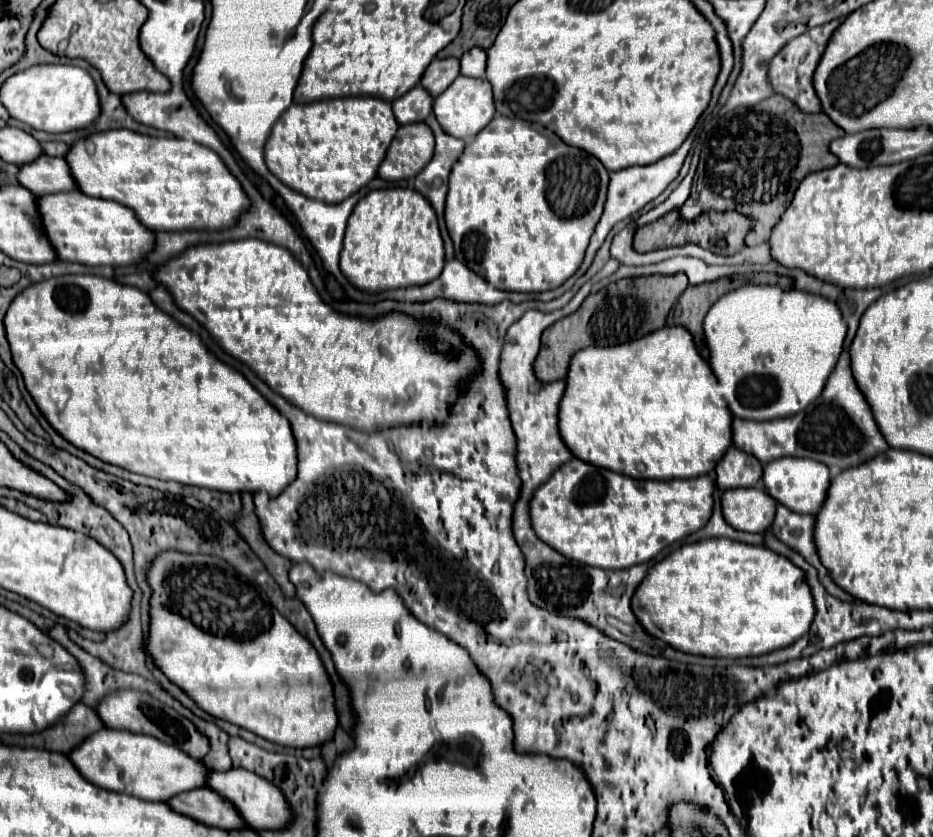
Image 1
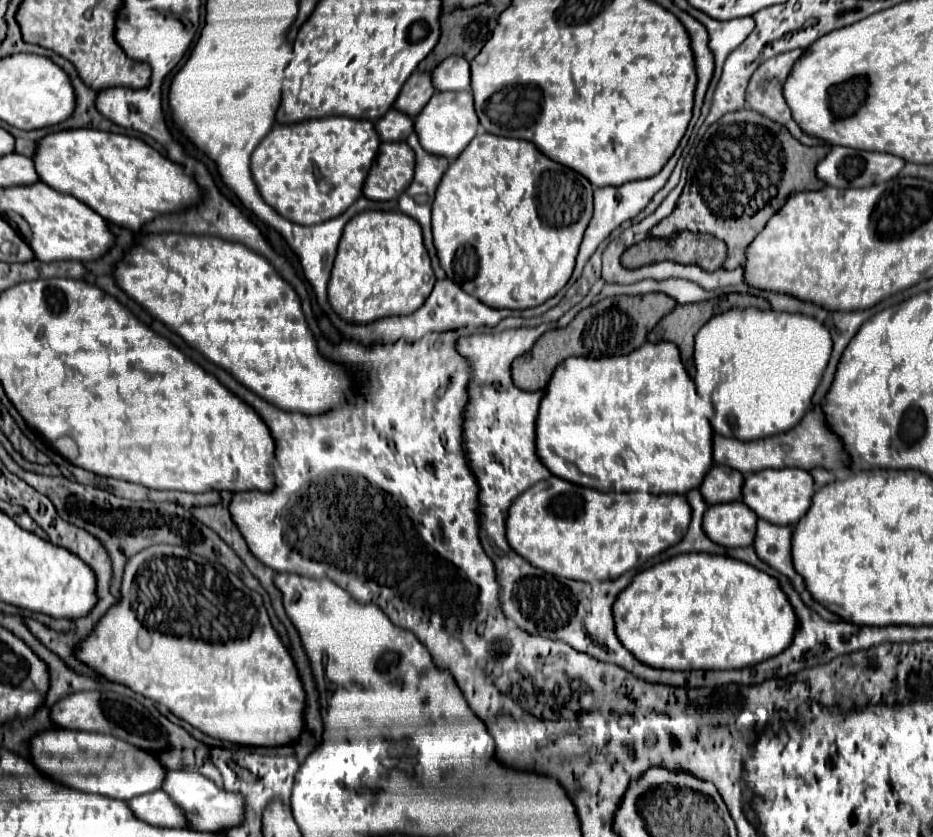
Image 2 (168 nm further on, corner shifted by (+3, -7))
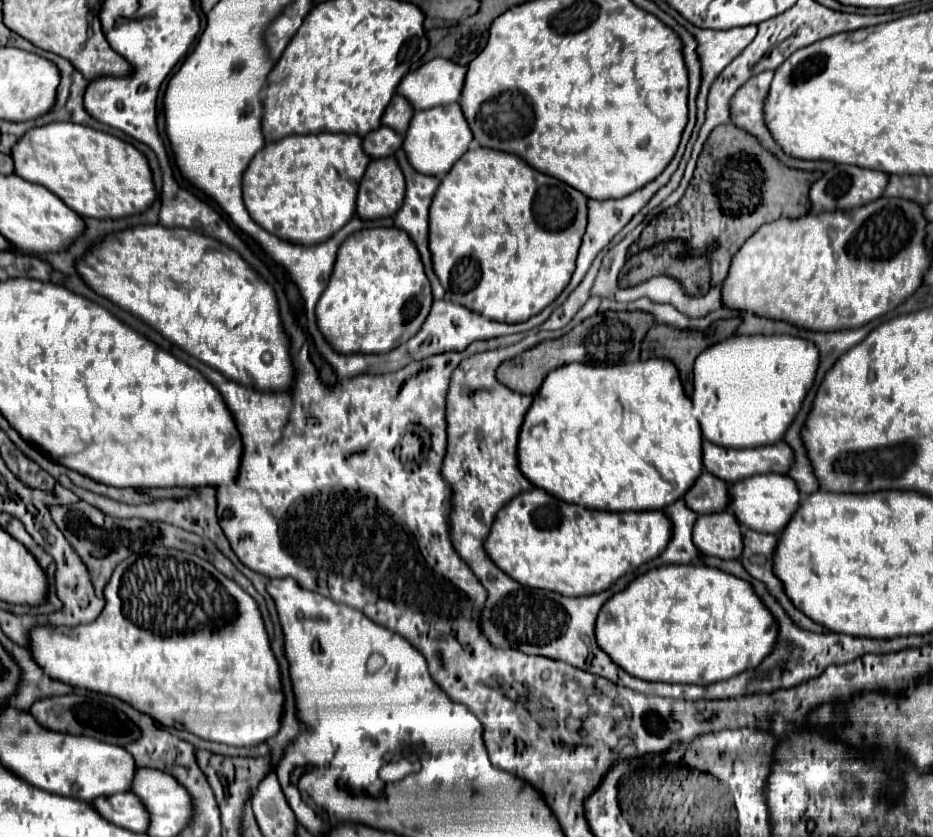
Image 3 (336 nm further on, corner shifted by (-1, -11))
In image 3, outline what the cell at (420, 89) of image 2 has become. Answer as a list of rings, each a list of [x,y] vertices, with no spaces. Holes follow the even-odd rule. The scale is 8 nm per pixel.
[[[394,95],[390,105],[386,107],[386,113],[382,117],[382,125],[390,125],[390,129],[398,129],[398,133],[406,133],[406,127],[410,125],[410,119],[414,115],[414,109],[410,107],[410,103],[400,97]]]

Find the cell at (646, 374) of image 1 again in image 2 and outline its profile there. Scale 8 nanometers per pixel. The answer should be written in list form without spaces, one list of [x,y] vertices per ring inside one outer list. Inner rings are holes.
[[[670,341],[644,343],[640,349],[612,359],[570,357],[562,361],[548,383],[536,421],[538,455],[554,475],[570,483],[616,493],[648,489],[656,495],[684,495],[696,489],[712,465],[712,437],[714,429],[700,411],[694,381],[680,361],[678,347],[670,345]]]

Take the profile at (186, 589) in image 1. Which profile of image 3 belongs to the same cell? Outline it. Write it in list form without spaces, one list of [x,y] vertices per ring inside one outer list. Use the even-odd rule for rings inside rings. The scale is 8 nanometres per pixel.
[[[152,547],[144,553],[134,553],[126,557],[126,561],[120,561],[104,587],[104,599],[106,605],[100,613],[100,617],[88,625],[78,625],[78,627],[56,627],[56,625],[34,625],[28,633],[30,641],[30,653],[36,665],[44,669],[48,677],[54,681],[68,683],[72,687],[96,691],[102,695],[116,697],[128,705],[132,705],[136,711],[150,715],[154,721],[158,721],[164,727],[176,727],[176,729],[186,729],[192,735],[204,739],[204,741],[214,741],[214,743],[224,743],[224,745],[234,745],[234,747],[246,747],[246,745],[258,745],[264,743],[266,739],[274,737],[280,729],[280,715],[282,715],[282,703],[284,703],[284,693],[280,685],[280,671],[278,663],[274,659],[274,653],[270,651],[268,645],[268,635],[258,611],[256,601],[242,589],[238,587],[232,579],[224,577],[218,569],[210,565],[210,561],[184,553],[178,549],[166,549],[166,547]]]

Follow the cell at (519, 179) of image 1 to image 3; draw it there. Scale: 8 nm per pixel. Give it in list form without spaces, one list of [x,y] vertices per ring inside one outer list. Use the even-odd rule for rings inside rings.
[[[476,147],[472,151],[466,151],[456,163],[454,169],[450,169],[450,173],[446,173],[446,177],[440,181],[432,205],[430,205],[430,253],[432,253],[432,265],[434,265],[434,273],[438,275],[448,301],[454,301],[456,305],[462,305],[474,313],[484,315],[486,319],[492,321],[500,321],[500,323],[522,323],[528,321],[530,317],[538,315],[544,307],[548,307],[562,291],[564,287],[570,283],[570,277],[574,273],[576,267],[576,253],[580,249],[580,241],[586,229],[586,197],[576,191],[574,187],[548,177],[536,169],[532,169],[530,165],[526,165],[520,157],[514,157],[510,153],[502,153],[502,151],[494,151],[494,149],[484,149],[484,147]]]

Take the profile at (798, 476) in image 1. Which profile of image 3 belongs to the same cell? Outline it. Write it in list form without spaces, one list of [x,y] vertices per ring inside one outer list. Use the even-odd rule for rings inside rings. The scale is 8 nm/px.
[[[754,475],[748,477],[746,481],[736,481],[728,487],[728,509],[734,513],[740,525],[746,525],[758,533],[768,533],[768,535],[780,535],[782,529],[788,525],[790,517],[798,509],[800,493],[794,481],[786,475]]]

